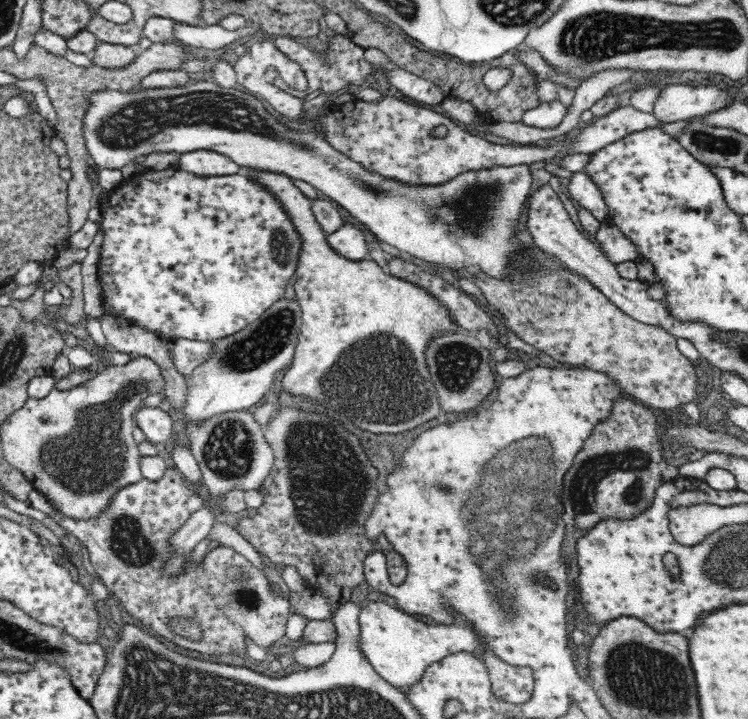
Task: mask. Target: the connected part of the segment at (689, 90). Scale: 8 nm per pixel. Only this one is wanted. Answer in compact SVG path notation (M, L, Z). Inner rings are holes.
M701 82L699 86L674 84L666 85L656 97L653 115L660 121L671 123L724 108L728 103L728 93L716 85Z

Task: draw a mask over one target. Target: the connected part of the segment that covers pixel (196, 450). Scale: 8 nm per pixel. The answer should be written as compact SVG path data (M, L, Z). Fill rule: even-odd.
M241 410L206 420L202 426L193 426L186 432L190 437L191 453L202 472L208 488L210 504L222 500L233 491L258 491L274 468L274 451L264 435L264 425L254 417L253 410Z

